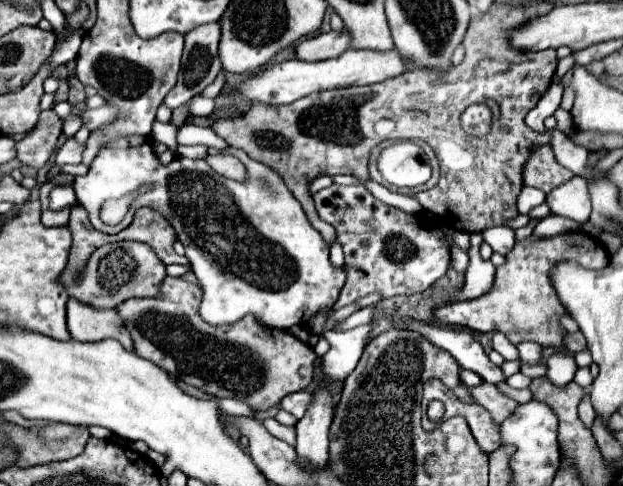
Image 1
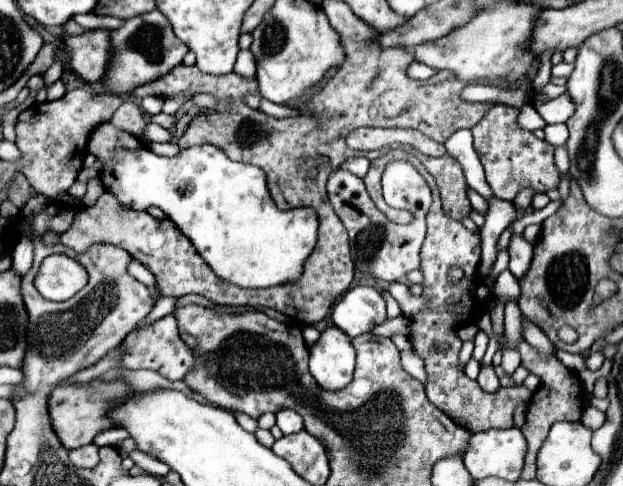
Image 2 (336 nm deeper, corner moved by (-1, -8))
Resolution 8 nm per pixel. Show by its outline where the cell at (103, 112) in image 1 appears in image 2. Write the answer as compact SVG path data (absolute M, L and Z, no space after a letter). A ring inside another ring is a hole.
M102 122L92 130L88 152L102 162L102 186L112 192L120 204L132 210L148 210L150 206L160 208L224 282L238 288L272 288L300 280L304 264L316 246L320 224L318 216L312 208L292 208L286 212L278 210L268 194L266 174L258 166L232 162L214 144L190 146L172 158L162 158L148 150L132 132L120 130L112 126L112 122Z

